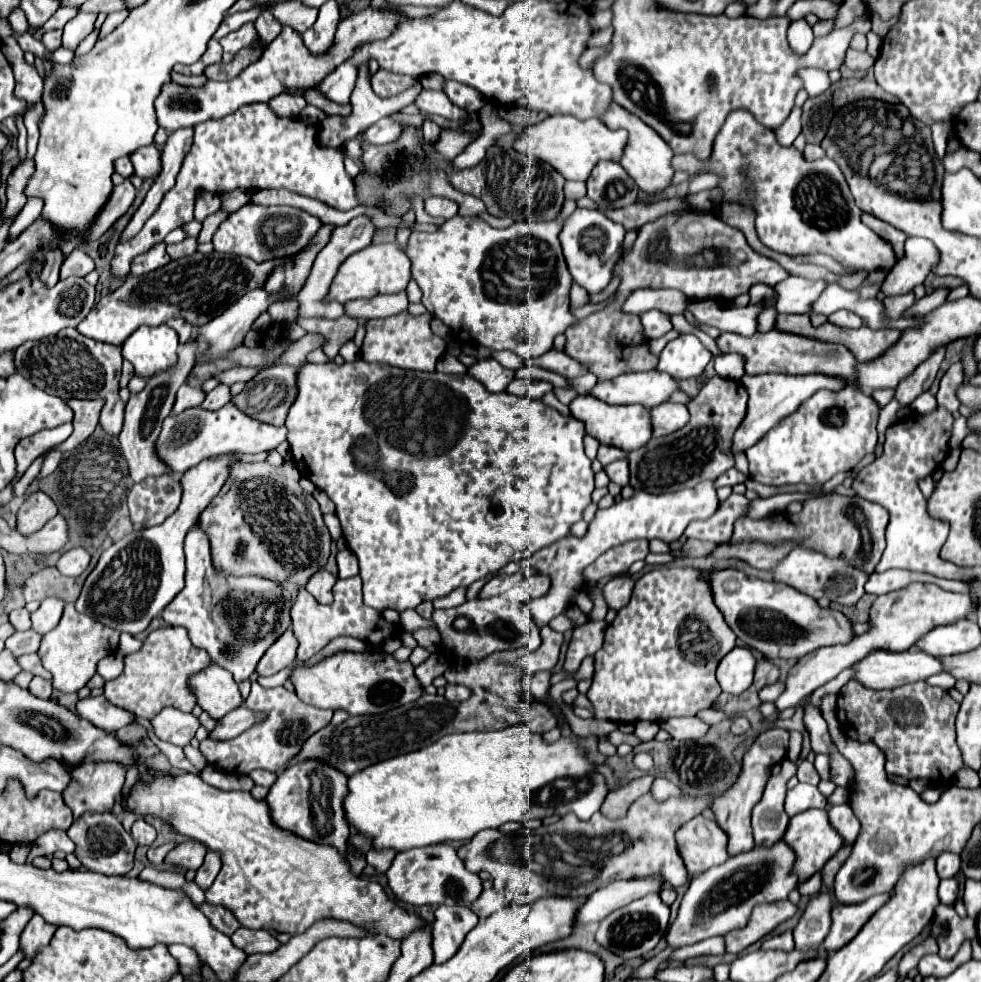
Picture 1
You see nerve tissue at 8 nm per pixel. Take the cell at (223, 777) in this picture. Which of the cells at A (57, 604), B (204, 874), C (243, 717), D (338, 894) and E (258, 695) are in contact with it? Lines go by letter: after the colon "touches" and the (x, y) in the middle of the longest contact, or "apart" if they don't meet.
A: apart
B: apart
C: apart
D: touches (221, 789)
E: touches (226, 771)

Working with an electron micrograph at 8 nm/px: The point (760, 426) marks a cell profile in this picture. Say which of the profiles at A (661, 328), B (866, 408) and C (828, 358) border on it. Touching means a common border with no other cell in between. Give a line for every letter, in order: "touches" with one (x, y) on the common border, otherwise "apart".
A: apart
B: touches (795, 410)
C: touches (799, 374)

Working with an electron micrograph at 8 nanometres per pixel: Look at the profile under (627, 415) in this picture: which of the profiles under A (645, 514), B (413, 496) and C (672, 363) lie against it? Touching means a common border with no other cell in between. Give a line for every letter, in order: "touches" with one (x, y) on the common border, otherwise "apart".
A: apart
B: touches (581, 421)
C: apart

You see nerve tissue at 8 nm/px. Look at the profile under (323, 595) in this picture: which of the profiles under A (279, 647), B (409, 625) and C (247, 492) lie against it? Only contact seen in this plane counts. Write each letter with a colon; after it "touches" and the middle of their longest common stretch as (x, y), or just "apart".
A: apart
B: apart
C: touches (312, 575)

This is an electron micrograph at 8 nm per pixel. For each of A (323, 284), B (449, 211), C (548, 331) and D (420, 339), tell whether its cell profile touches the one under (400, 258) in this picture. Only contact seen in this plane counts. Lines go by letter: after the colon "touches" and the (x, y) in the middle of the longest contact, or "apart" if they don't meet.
A: touches (337, 272)
B: apart
C: touches (409, 261)
D: apart

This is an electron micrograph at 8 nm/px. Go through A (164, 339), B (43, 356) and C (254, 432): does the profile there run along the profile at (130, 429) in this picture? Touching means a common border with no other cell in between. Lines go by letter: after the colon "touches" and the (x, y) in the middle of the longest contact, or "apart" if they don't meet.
A: touches (168, 367)
B: touches (122, 420)
C: touches (155, 447)

